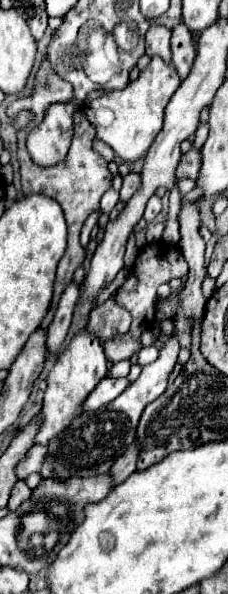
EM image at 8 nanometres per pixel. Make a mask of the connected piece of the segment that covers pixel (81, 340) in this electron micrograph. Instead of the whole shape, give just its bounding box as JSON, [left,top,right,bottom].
[33,328,107,444]

